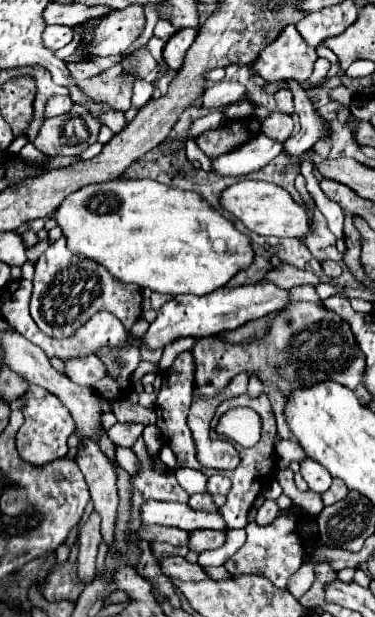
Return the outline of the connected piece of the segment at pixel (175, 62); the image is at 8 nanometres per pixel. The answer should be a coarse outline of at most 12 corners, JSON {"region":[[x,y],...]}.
{"region":[[180,29],[164,47],[164,61],[178,71],[198,29]]}

